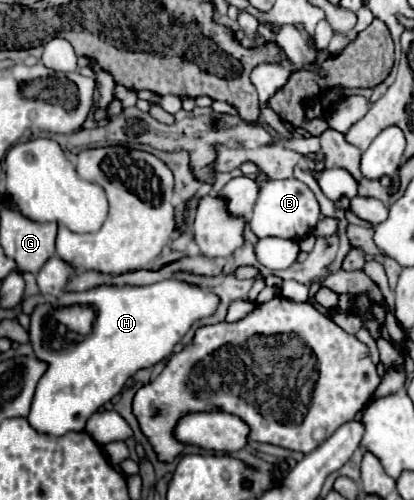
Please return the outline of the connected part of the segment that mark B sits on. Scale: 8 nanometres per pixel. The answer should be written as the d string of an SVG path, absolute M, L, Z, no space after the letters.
M294 177L282 181L264 181L260 185L260 195L254 205L254 215L250 219L250 229L260 237L280 237L290 241L300 241L306 237L320 219L320 207L310 191L310 187Z

